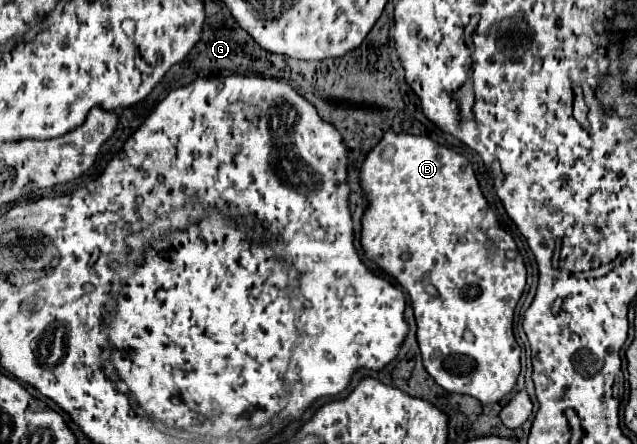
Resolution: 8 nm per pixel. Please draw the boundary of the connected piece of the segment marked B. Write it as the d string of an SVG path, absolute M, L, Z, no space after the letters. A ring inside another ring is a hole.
M387 131L383 135L383 139L367 153L361 169L359 169L359 183L361 183L361 189L363 189L363 195L367 199L367 209L361 217L361 247L363 247L363 253L369 261L373 261L377 267L381 267L387 275L391 275L411 297L411 305L413 305L413 313L415 313L415 323L417 323L417 343L419 343L419 349L421 349L421 359L423 359L423 367L427 369L427 373L435 379L437 385L441 385L445 391L451 391L451 393L465 393L465 395L471 395L475 399L479 399L483 405L489 405L489 403L499 403L505 395L509 395L517 383L517 377L521 373L521 347L517 345L515 341L515 335L513 335L513 313L515 313L515 305L519 303L519 297L525 289L525 265L523 265L523 259L507 259L505 251L513 251L515 249L515 241L509 233L505 233L501 227L499 227L499 221L495 217L495 213L489 209L481 189L479 189L479 183L477 183L477 177L471 169L471 163L447 149L447 147L441 147L439 143L431 141L431 138L427 135L413 135L408 133L393 133L393 131ZM385 145L393 145L395 147L395 155L389 159L389 161L383 161L381 159L381 151Z

